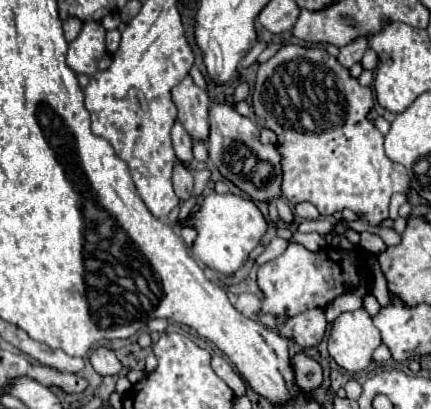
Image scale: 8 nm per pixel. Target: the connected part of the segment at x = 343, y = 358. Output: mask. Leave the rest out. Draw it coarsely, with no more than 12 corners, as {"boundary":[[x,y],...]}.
{"boundary":[[363,308],[331,326],[329,354],[365,370],[381,334]]}

